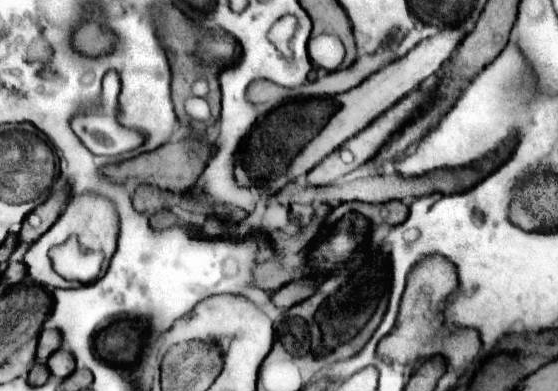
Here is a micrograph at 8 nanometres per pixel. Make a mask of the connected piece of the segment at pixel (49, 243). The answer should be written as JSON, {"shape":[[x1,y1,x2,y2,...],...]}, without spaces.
{"shape":[[83,195,83,197,75,197,71,203,67,203,67,209,63,211,63,215,59,215,59,219,53,223,53,227,43,233,25,253,25,265,39,265,39,261,47,263,49,257,49,249,63,243,65,239,71,237,71,227,85,227,85,247,93,249,101,245,101,253,103,253,103,271,109,265,109,259,115,253,115,245,117,245,117,233,119,233,119,221,115,217,115,207,105,201,105,197,95,197,95,195]]}

